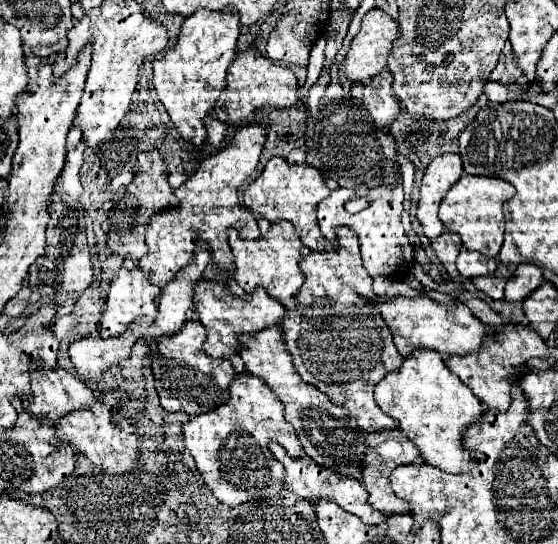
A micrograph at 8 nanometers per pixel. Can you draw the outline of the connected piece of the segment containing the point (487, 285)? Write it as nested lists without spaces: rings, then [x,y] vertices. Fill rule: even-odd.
[[[499,264],[499,268],[491,276],[477,276],[471,282],[475,284],[477,290],[485,292],[489,298],[499,300],[499,298],[503,298],[503,288],[505,288],[507,280],[513,276],[513,272],[515,272],[515,264],[511,264],[511,266]]]

